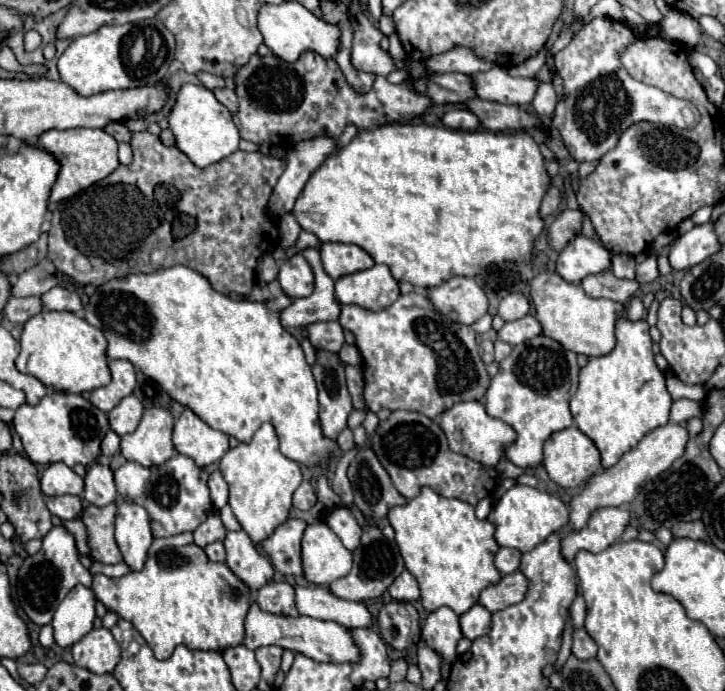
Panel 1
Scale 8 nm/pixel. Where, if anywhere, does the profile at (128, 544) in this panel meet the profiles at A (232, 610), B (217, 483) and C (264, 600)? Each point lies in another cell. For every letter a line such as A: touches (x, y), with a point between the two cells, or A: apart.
A: touches (141, 568)
B: apart
C: apart

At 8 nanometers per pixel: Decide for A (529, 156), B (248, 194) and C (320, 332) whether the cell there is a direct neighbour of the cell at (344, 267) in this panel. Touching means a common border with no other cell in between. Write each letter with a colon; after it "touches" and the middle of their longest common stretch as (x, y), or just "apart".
A: touches (356, 246)
B: apart
C: apart

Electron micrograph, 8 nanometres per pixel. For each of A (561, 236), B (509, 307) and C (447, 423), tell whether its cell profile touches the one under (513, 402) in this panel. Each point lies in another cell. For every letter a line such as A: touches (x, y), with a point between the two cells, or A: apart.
A: apart
B: apart
C: touches (502, 422)

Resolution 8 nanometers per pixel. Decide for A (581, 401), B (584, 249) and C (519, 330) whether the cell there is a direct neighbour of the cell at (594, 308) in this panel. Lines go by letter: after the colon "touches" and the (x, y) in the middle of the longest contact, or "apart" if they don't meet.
A: touches (615, 339)
B: touches (566, 280)
C: touches (539, 323)

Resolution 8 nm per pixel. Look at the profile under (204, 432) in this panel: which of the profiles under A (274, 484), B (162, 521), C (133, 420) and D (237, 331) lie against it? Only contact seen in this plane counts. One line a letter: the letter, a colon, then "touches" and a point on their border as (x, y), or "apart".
A: touches (223, 454)
B: touches (190, 458)
C: apart
D: touches (206, 422)

